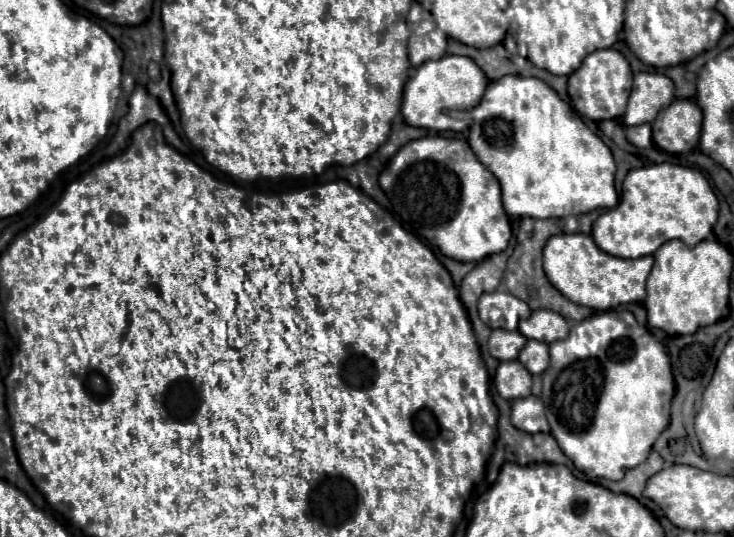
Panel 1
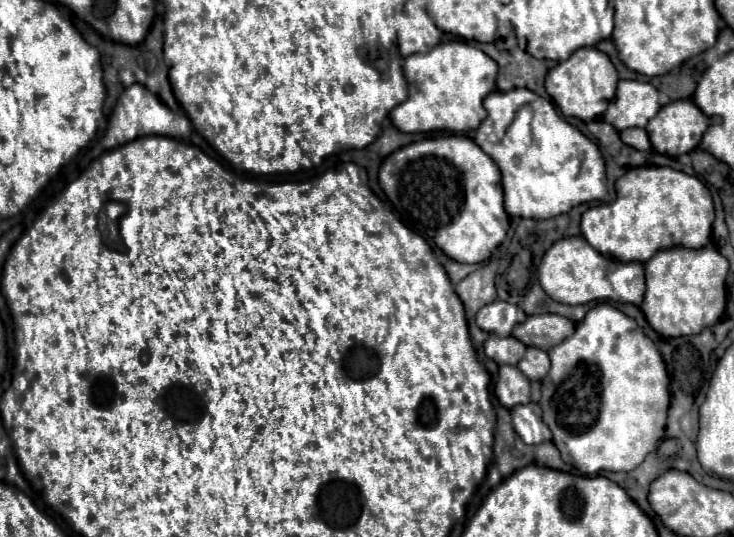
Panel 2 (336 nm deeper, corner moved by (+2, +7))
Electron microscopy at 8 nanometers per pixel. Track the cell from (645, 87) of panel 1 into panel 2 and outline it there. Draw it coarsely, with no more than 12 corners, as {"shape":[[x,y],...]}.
{"shape":[[619,81],[603,115],[617,131],[645,127],[659,111],[659,91]]}

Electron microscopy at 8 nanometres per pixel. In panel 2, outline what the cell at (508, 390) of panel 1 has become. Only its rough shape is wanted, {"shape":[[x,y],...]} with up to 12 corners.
{"shape":[[499,367],[495,395],[507,409],[529,401],[519,367]]}

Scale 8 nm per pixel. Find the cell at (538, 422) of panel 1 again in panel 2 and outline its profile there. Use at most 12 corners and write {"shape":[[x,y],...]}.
{"shape":[[537,403],[511,409],[513,427],[525,443],[551,439]]}

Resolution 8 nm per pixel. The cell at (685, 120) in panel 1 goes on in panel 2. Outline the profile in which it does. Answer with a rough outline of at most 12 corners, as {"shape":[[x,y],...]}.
{"shape":[[691,99],[661,107],[645,129],[657,153],[699,145],[707,117]]}

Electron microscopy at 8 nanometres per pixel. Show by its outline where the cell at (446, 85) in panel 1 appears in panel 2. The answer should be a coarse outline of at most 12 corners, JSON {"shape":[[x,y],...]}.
{"shape":[[439,43],[405,59],[399,131],[473,131],[497,63]]}

